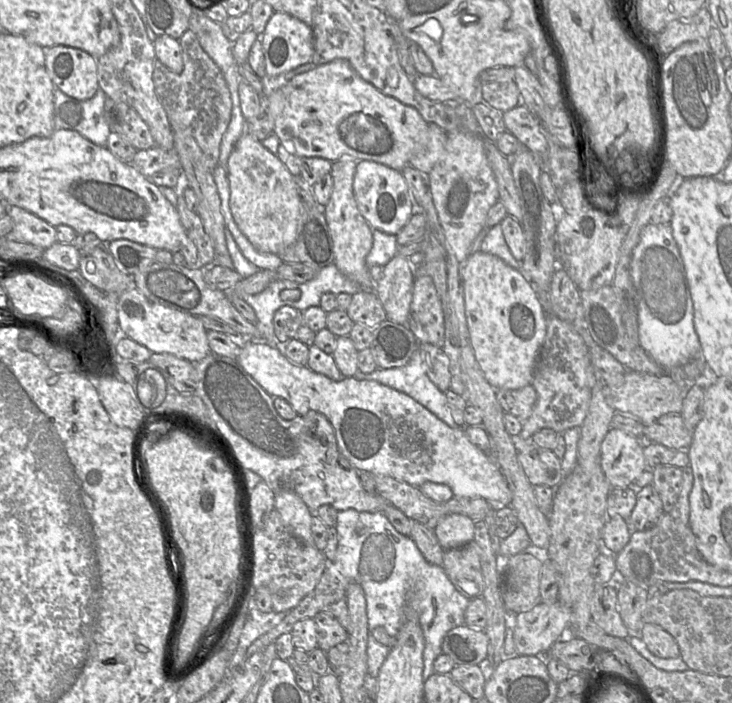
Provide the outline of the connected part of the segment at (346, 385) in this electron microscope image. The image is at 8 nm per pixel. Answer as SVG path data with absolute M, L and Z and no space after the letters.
M246 339L239 355L236 358L240 366L247 372L266 392L273 397L281 397L285 399L298 415L305 415L309 411L320 412L325 415L331 422L335 431L337 447L339 453L358 471L367 471L375 475L390 476L398 481L406 482L412 486L419 487L423 483L430 481L449 486L453 492L453 497L481 497L489 501L492 507L497 511L500 508L510 506L512 501L512 493L509 489L505 478L503 477L500 468L489 455L482 452L474 444L472 444L464 434L464 428L451 428L432 412L415 401L409 395L400 392L387 385L381 384L375 380L359 380L356 377L344 377L339 381L333 381L327 376L314 372L307 366L301 366L291 362L281 351L281 348L276 344L268 344L257 339Z

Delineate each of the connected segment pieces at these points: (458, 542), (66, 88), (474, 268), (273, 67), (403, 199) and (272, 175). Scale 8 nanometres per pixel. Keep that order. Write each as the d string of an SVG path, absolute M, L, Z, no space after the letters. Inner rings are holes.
M449 514L440 519L433 531L444 550L458 548L472 542L474 521L462 514Z
M53 46L45 55L46 71L54 87L78 101L92 98L98 90L97 59L68 46Z
M481 250L469 255L463 269L464 303L469 343L487 382L494 389L519 389L532 384L546 334L545 315L530 283L501 258Z
M275 11L259 36L267 76L278 76L312 61L312 27L294 16Z
M359 160L353 180L353 192L358 209L373 229L396 235L416 211L416 205L410 194L402 172L382 163L371 160Z
M244 132L228 157L227 177L231 214L254 248L277 255L290 246L300 223L301 197L293 175L277 155L265 148L261 141Z

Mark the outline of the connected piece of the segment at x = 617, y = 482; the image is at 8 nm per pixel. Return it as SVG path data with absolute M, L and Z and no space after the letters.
M610 428L601 442L600 466L612 488L631 486L647 469L641 438Z

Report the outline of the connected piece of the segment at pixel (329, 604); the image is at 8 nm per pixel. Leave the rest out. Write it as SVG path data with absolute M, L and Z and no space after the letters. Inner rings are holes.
M328 561L328 566L323 572L319 582L315 589L307 594L299 604L292 610L288 611L284 619L268 631L256 639L248 648L246 657L252 656L258 651L264 651L264 649L271 643L275 643L277 638L282 634L291 632L294 624L304 618L313 618L316 625L318 647L327 652L332 647L341 644L348 639L347 629L350 625L350 616L347 606L346 589L351 581L345 579L334 567L334 565Z

